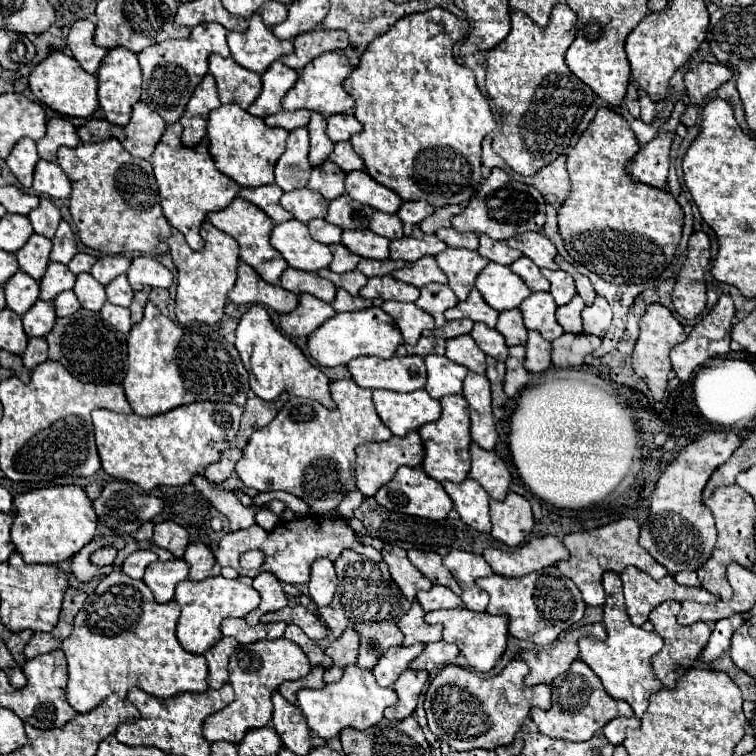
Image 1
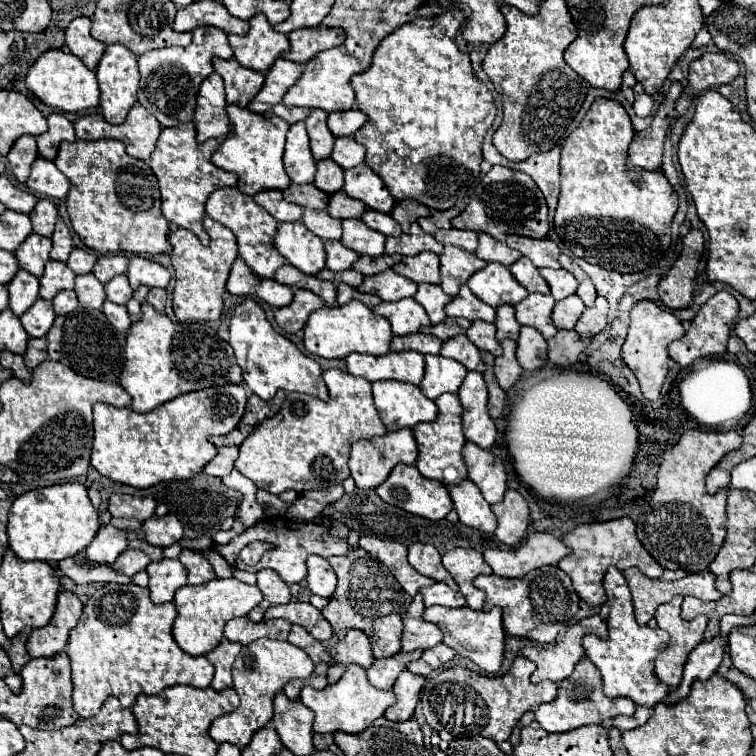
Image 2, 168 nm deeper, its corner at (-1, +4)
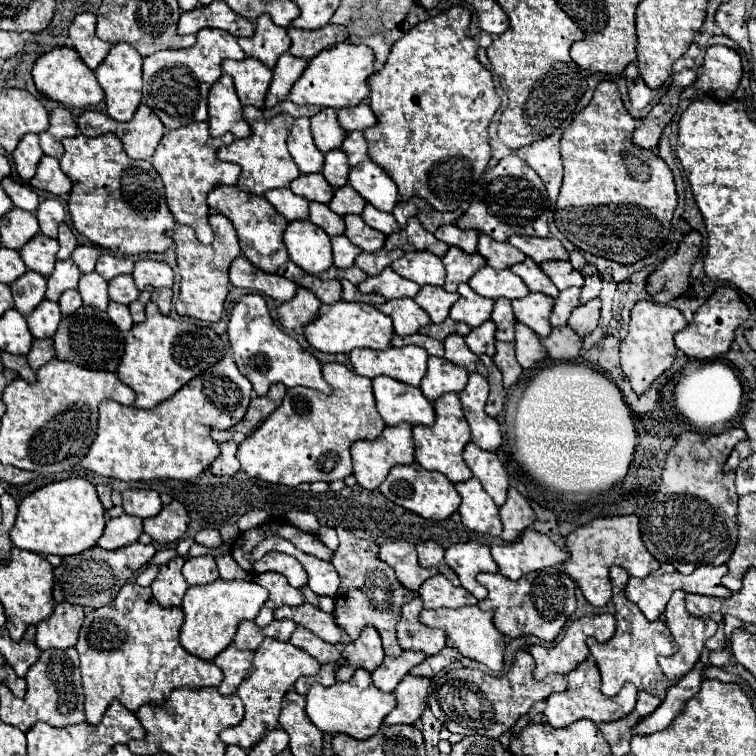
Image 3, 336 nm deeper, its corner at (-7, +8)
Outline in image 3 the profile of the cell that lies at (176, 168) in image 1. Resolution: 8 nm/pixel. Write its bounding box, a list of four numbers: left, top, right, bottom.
[150,122,240,244]

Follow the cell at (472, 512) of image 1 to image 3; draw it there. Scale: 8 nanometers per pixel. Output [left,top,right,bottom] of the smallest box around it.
[456,478,502,536]

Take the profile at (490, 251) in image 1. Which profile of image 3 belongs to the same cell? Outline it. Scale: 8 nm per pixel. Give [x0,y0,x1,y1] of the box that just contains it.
[476,234,526,270]

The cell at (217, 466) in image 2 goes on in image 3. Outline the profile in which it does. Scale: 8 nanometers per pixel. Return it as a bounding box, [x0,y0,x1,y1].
[210,442,240,476]

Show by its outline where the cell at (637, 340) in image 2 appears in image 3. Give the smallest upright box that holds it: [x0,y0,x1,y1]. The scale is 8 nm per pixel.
[620,300,686,394]

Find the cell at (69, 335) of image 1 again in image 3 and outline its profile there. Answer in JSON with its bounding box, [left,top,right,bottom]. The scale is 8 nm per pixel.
[54,306,124,372]

